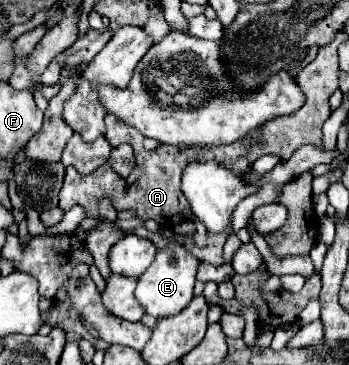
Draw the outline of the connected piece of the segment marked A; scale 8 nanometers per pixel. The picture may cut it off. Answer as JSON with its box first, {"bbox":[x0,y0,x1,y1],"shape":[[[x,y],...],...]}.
{"bbox":[58,114,214,224],"shape":[[[114,114],[106,116],[106,140],[110,142],[128,142],[134,148],[134,156],[136,156],[136,168],[132,170],[132,174],[124,180],[120,178],[108,164],[104,164],[102,168],[94,170],[88,176],[78,176],[78,172],[74,172],[74,168],[66,168],[66,176],[64,176],[64,184],[60,190],[60,200],[58,200],[58,208],[62,212],[68,212],[72,206],[82,206],[88,218],[98,218],[102,220],[100,212],[98,212],[98,202],[102,198],[110,198],[112,206],[116,212],[120,210],[136,210],[138,218],[142,220],[156,220],[158,224],[170,224],[170,222],[186,222],[192,220],[192,210],[188,200],[182,196],[180,190],[180,172],[186,166],[188,158],[200,158],[200,160],[210,160],[214,158],[210,152],[206,150],[178,150],[173,145],[160,145],[156,150],[146,150],[142,146],[142,134],[128,126],[126,122],[122,122],[120,118],[116,118]]]}

